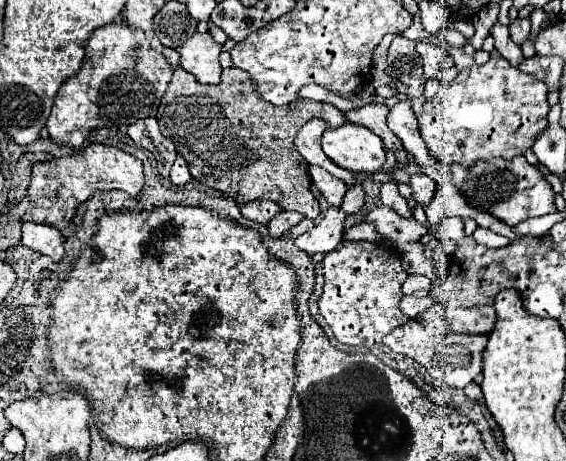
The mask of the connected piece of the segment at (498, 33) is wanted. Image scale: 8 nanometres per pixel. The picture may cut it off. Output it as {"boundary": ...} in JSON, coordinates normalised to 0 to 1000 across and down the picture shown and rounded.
{"boundary":[[[876,48],[866,65],[866,78],[873,82],[873,100],[876,108],[894,126],[901,130],[908,143],[915,143],[915,134],[922,130],[922,108],[919,100],[912,100],[912,91],[905,91],[901,82],[901,69],[898,69],[898,56],[887,56],[883,48]]]}

